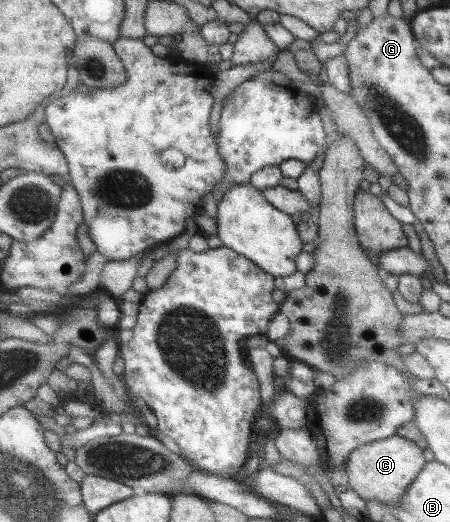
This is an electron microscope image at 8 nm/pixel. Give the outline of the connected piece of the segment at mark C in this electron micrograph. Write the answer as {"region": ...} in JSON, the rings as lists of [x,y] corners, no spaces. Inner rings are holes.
{"region":[[[396,435],[358,446],[349,452],[344,465],[349,485],[364,502],[378,502],[386,506],[398,504],[406,486],[425,465],[422,451],[414,442]]]}

